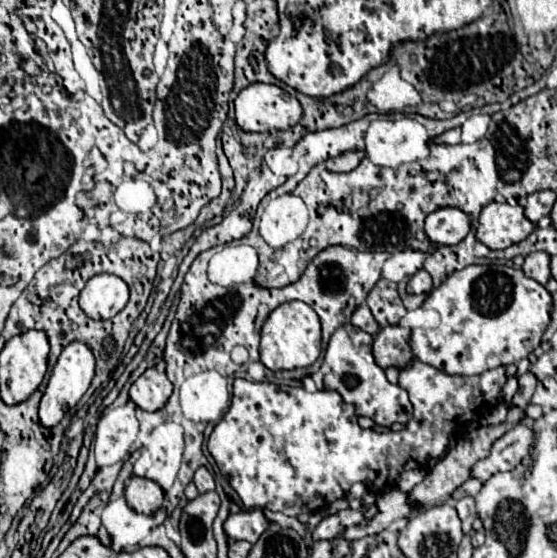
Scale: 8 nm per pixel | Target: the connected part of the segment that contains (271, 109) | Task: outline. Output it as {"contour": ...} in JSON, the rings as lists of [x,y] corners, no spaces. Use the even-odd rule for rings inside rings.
{"contour":[[[262,82],[246,86],[234,100],[234,108],[236,108],[236,122],[244,132],[286,130],[286,128],[298,124],[298,120],[302,116],[302,106],[296,100],[296,96],[284,92],[282,88],[278,88],[274,84],[262,84]]]}

